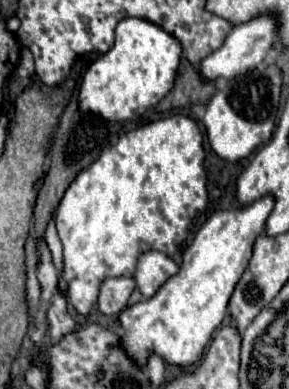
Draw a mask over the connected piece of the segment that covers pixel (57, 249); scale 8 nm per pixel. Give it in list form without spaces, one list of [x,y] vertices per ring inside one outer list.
[[[50,218],[48,222],[48,228],[46,228],[46,242],[48,242],[48,248],[52,252],[52,258],[54,258],[54,266],[58,268],[58,272],[62,270],[62,244],[60,244],[60,238],[56,234],[56,226],[54,226],[54,220]]]

